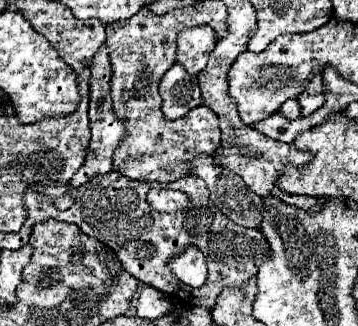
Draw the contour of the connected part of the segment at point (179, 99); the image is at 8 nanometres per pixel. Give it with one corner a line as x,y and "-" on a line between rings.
173,64
159,80
159,94
163,98
161,112
169,120
183,118
189,110
203,104
199,82
193,74
185,72
181,64

